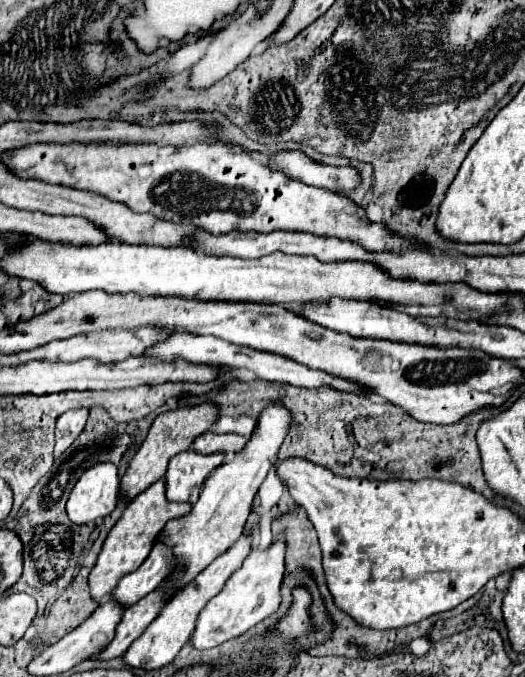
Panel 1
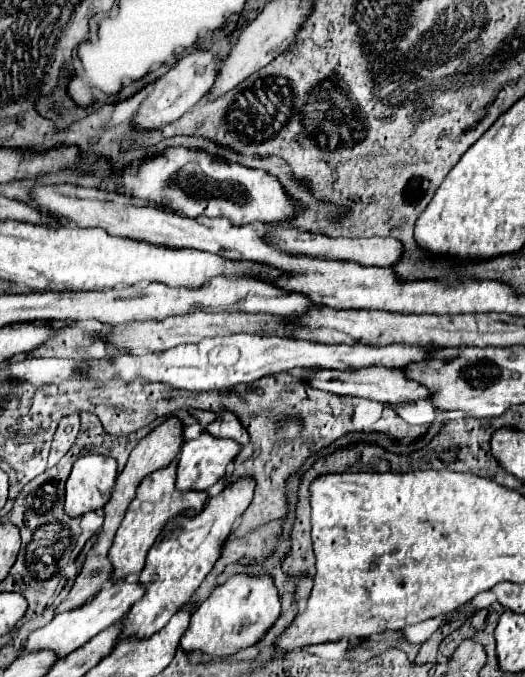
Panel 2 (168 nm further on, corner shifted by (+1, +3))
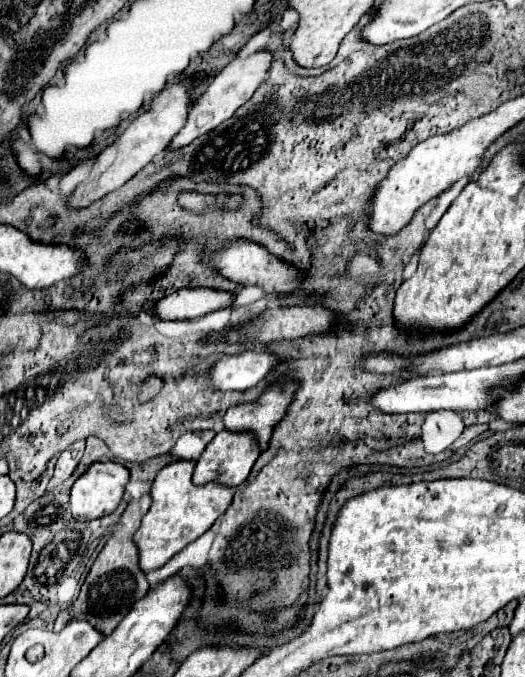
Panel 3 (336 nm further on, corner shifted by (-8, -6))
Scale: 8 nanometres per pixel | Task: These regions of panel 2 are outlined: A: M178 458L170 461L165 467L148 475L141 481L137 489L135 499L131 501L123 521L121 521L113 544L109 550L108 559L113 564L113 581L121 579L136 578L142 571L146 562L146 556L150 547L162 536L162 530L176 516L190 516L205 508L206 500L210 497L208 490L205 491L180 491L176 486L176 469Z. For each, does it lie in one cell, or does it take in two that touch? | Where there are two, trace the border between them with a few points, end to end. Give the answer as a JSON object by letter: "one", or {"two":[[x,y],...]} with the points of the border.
{"A":"one"}

